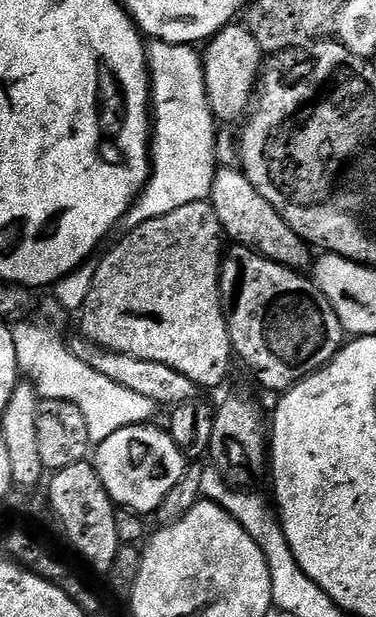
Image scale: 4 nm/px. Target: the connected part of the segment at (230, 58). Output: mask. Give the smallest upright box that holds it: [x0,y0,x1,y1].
[202,22,265,117]

